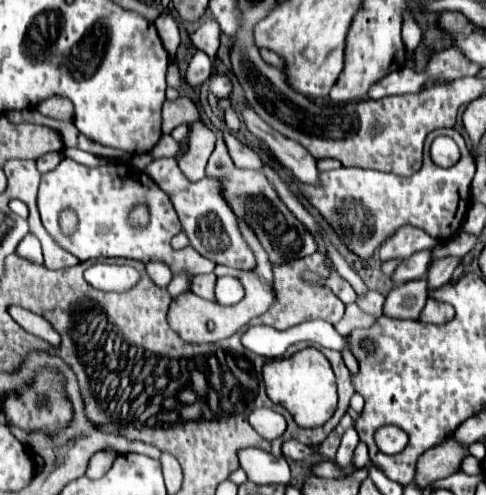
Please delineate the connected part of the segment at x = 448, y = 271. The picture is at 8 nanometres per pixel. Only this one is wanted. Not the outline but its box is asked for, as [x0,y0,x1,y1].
[427,257,463,289]

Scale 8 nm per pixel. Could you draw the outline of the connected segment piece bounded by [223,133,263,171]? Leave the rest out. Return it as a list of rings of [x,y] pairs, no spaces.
[[[223,133],[223,137],[225,137],[227,149],[229,149],[229,155],[231,155],[233,163],[235,163],[239,169],[255,169],[255,171],[257,171],[257,169],[263,167],[259,155],[257,155],[251,147],[243,145],[243,143],[241,143],[237,137],[233,137],[231,133]]]

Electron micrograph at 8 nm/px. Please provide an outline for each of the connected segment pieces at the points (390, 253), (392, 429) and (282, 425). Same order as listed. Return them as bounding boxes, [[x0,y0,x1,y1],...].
[[379,227,437,261],[375,425,408,455],[248,407,287,439]]

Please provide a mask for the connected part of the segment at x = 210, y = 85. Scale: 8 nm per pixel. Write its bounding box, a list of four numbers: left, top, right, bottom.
[207,74,233,99]

